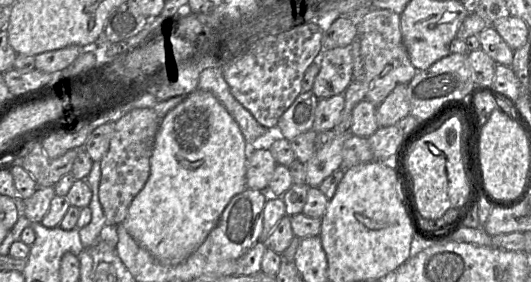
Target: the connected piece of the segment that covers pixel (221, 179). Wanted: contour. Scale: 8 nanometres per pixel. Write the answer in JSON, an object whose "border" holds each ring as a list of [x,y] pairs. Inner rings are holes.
{"border":[[[197,89],[161,120],[150,159],[150,175],[129,206],[122,225],[159,263],[175,266],[184,262],[217,225],[230,200],[246,188],[249,145],[235,119],[208,91]]]}

